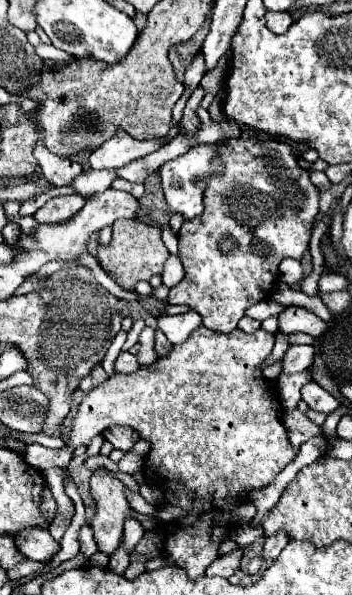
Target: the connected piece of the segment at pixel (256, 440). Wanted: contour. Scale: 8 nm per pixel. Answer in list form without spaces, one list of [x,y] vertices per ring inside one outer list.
[[[201,326],[193,330],[183,344],[175,344],[167,358],[159,358],[153,366],[139,368],[131,374],[115,374],[101,386],[85,394],[71,422],[69,442],[61,449],[29,444],[25,462],[39,470],[45,470],[49,466],[67,468],[65,464],[69,464],[73,450],[77,450],[79,446],[89,446],[91,438],[101,434],[109,426],[123,424],[137,430],[141,438],[151,442],[151,452],[147,456],[149,464],[143,468],[145,476],[153,482],[151,486],[173,492],[177,496],[177,506],[189,510],[187,518],[175,520],[165,526],[165,530],[169,530],[169,534],[165,536],[165,552],[177,562],[177,566],[185,568],[191,578],[199,578],[217,558],[219,542],[209,540],[213,524],[233,524],[231,512],[245,500],[245,494],[273,482],[273,478],[295,458],[295,450],[279,418],[277,392],[269,390],[265,386],[265,380],[255,380],[255,370],[271,354],[273,344],[275,336],[265,330],[247,334],[235,328],[231,334],[219,334]]]

